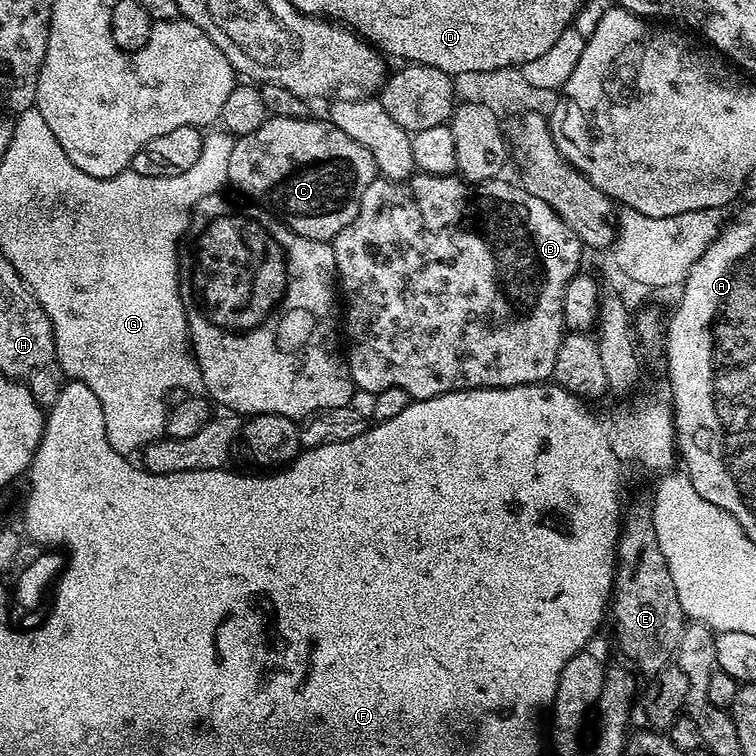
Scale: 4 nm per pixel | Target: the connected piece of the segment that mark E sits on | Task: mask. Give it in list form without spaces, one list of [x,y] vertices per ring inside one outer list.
[[[647,499],[634,501],[622,512],[610,616],[616,619],[616,638],[620,642],[620,652],[637,673],[645,672],[645,677],[651,678],[668,667],[680,646],[686,617],[682,602],[678,602],[678,590],[674,590],[674,578],[670,578],[670,566],[666,566],[662,546],[658,546],[652,505]]]

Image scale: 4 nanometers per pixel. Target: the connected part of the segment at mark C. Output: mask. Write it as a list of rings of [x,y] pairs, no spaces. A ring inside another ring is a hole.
[[[269,116],[262,126],[258,126],[258,130],[254,130],[254,134],[239,137],[230,154],[228,184],[236,187],[242,195],[249,196],[256,203],[253,205],[283,220],[288,231],[302,234],[302,238],[331,242],[337,234],[346,230],[346,226],[350,226],[350,222],[354,222],[354,218],[358,218],[362,194],[366,194],[366,186],[370,186],[370,182],[378,179],[378,173],[374,158],[366,146],[358,146],[350,134],[338,130],[331,120],[312,119]]]

